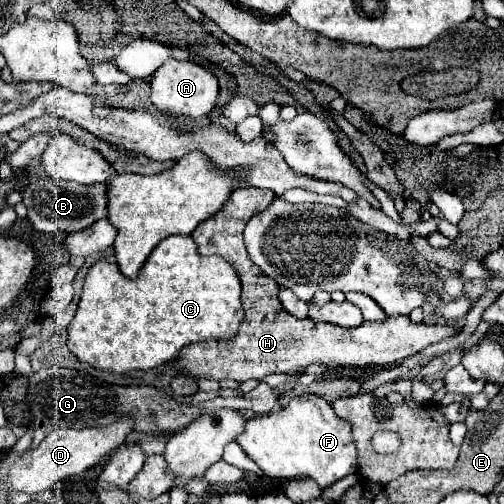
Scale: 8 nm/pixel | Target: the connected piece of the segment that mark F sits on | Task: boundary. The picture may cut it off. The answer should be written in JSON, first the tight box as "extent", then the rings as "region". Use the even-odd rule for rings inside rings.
{"extent":[235,394,357,488],"region":[[[315,394],[297,396],[289,402],[289,406],[285,406],[277,412],[259,414],[259,416],[247,420],[245,430],[235,438],[235,442],[271,478],[283,478],[283,480],[313,478],[321,488],[327,488],[329,484],[333,484],[333,482],[341,480],[343,476],[349,476],[357,470],[357,448],[351,442],[349,424],[345,424],[345,420],[335,416],[331,404],[327,404],[321,396],[315,396]]]}

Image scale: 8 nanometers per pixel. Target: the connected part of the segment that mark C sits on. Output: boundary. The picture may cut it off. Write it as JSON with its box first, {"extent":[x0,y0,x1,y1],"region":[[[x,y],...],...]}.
{"extent":[67,234,241,374],"region":[[[177,234],[165,238],[151,252],[137,280],[125,278],[119,272],[115,256],[111,252],[107,252],[89,268],[77,312],[67,328],[67,346],[81,362],[87,362],[103,372],[121,374],[131,370],[151,370],[155,366],[171,362],[181,348],[193,342],[233,338],[241,320],[241,284],[233,266],[221,256],[201,256],[191,236]]]}

